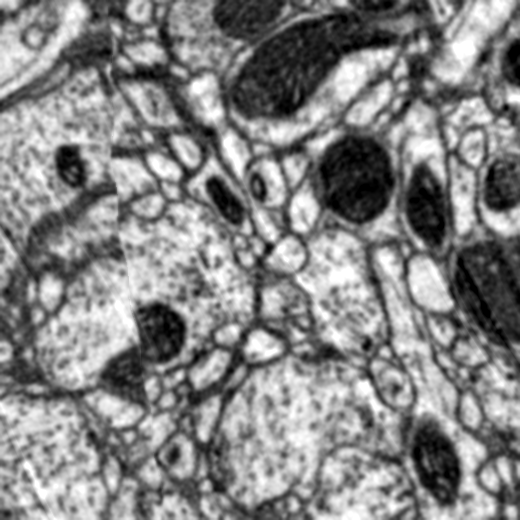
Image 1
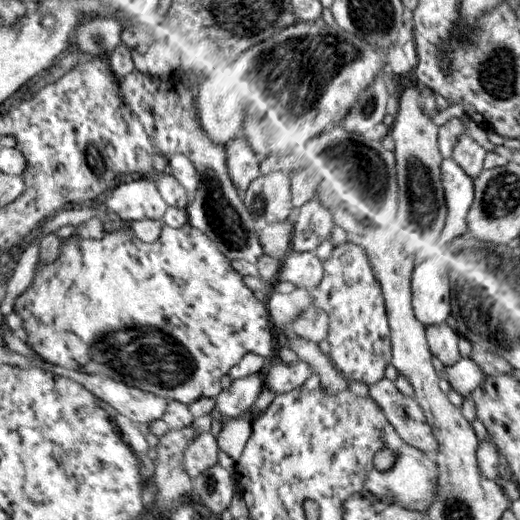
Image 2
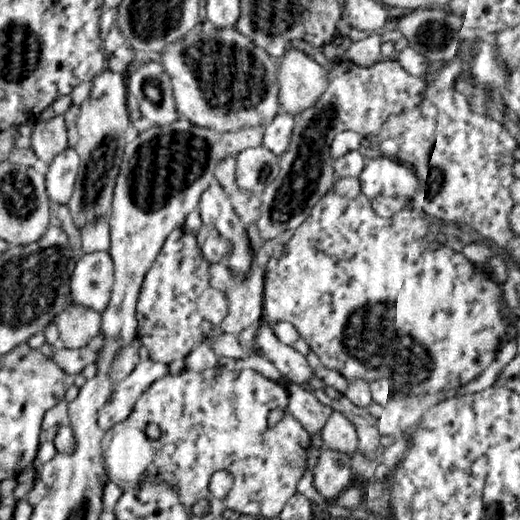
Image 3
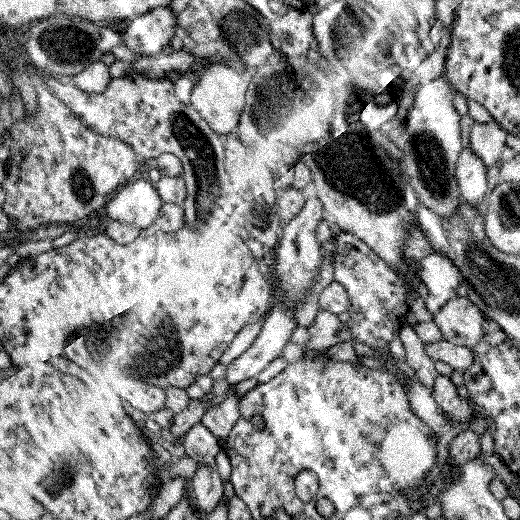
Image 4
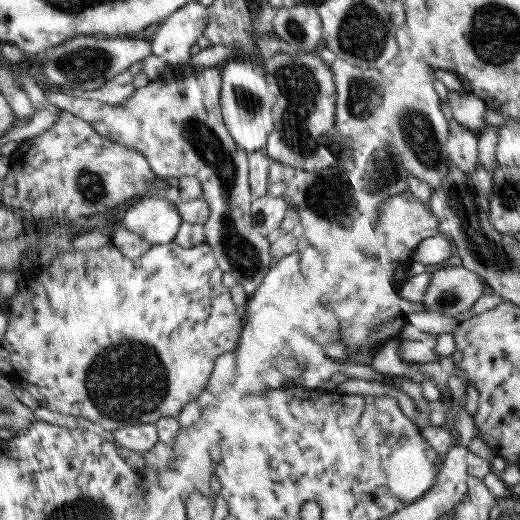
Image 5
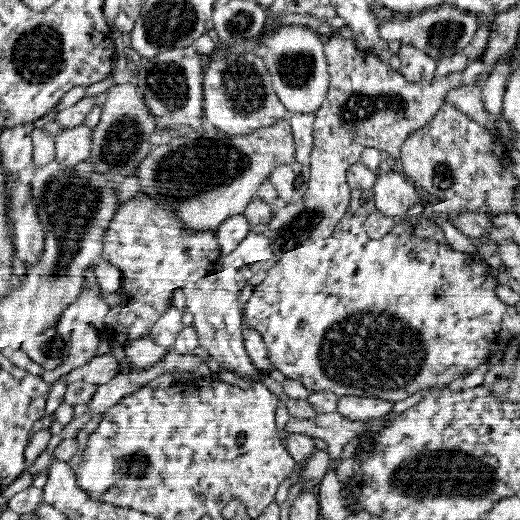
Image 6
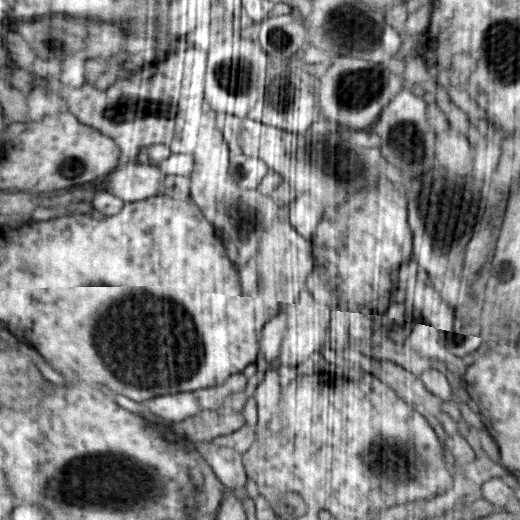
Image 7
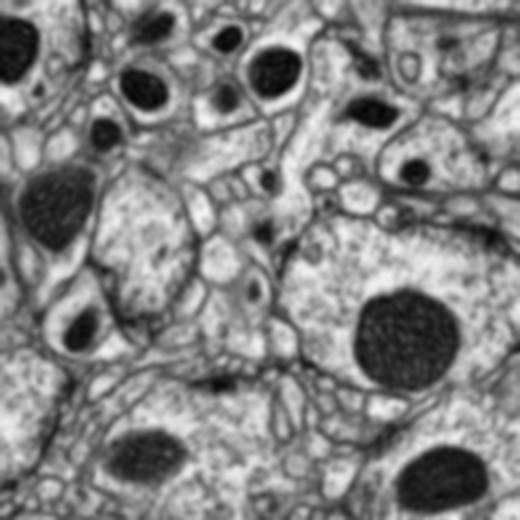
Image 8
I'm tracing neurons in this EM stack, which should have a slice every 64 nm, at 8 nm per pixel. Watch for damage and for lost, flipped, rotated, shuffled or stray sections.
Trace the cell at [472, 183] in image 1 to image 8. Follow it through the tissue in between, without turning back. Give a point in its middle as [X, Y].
[64, 141]

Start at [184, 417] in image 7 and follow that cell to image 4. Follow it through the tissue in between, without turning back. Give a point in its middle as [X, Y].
[146, 398]

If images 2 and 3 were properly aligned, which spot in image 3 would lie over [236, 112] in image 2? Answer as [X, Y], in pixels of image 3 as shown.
[293, 94]

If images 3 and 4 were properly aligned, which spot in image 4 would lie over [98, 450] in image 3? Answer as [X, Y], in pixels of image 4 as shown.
[437, 448]

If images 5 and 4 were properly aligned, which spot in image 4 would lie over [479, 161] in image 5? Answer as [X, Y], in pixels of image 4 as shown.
[485, 178]

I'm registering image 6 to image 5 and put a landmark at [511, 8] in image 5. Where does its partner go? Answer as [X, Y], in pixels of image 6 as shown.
[25, 31]

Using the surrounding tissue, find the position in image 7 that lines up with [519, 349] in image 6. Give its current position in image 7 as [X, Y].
[0, 337]

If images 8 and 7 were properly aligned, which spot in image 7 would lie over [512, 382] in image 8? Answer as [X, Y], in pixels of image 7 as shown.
[34, 381]

